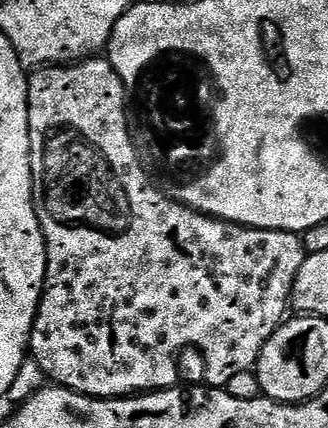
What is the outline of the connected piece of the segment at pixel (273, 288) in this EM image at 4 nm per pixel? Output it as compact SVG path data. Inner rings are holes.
M91 56L73 64L51 64L35 69L26 83L34 207L46 241L46 279L42 285L42 299L30 333L29 357L46 373L51 383L63 386L65 390L75 390L77 394L87 394L90 398L129 398L144 393L144 386L152 384L154 380L154 374L150 372L150 346L162 348L160 342L168 340L168 328L172 328L172 324L182 324L180 340L188 343L190 348L204 344L200 352L205 358L205 383L214 389L225 389L233 376L238 376L240 372L251 370L257 365L264 344L277 332L287 317L286 306L288 310L292 302L294 281L300 268L306 263L307 253L302 247L302 238L288 230L257 230L251 226L235 226L232 222L223 222L221 218L200 214L166 197L150 181L146 167L142 165L138 151L134 149L126 113L126 83L114 71L110 61L105 57L98 57L102 56Z

